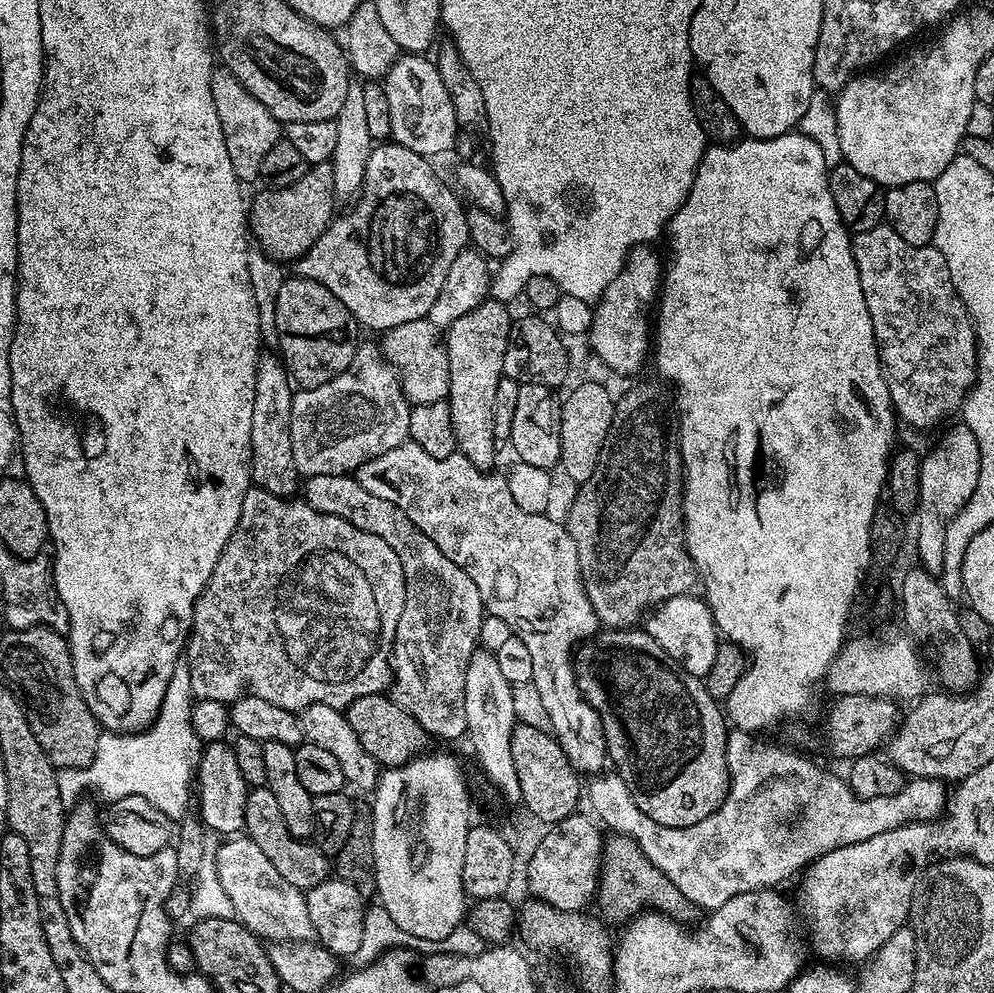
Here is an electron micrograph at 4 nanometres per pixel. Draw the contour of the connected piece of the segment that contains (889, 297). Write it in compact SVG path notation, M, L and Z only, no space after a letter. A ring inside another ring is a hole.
M882 222L878 226L874 226L865 232L855 233L855 235L852 236L852 253L854 254L854 262L858 266L858 278L860 279L860 285L862 286L862 294L866 298L866 310L870 310L870 322L874 326L876 344L880 348L880 367L884 370L884 381L888 383L890 398L892 399L892 407L896 409L897 417L899 417L903 423L905 420L905 422L912 428L932 428L939 422L939 420L946 419L951 412L959 413L964 407L964 399L968 397L968 391L972 388L972 383L976 381L976 328L972 325L972 315L968 313L968 307L964 305L962 298L956 293L956 287L950 278L950 270L946 266L946 258L944 255L942 255L942 253L934 246L929 246L927 248L923 248L922 246L910 246L910 242L905 242L904 239L898 238L898 234L886 222Z

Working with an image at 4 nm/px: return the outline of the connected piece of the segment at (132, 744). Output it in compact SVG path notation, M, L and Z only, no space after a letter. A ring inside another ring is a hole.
M179 664L171 675L163 704L151 727L134 733L101 733L88 767L67 769L66 776L80 788L93 784L104 792L108 802L126 796L142 796L171 821L179 822L190 812L188 799L191 801L194 796L194 777L204 749L204 742L193 728L193 705L189 668Z

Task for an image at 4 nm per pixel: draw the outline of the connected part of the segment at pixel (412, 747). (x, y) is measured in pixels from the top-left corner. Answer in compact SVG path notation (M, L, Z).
M370 694L358 698L353 704L348 705L346 715L362 748L384 768L397 768L399 764L405 764L421 755L429 747L428 731L387 695Z

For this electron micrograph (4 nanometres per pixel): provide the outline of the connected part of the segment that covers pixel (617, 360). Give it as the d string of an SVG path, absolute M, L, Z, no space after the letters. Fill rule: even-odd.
M641 246L628 253L620 276L614 278L594 308L590 329L592 348L610 371L624 376L638 371L650 356L650 313L657 303L662 283L662 260L650 249Z

